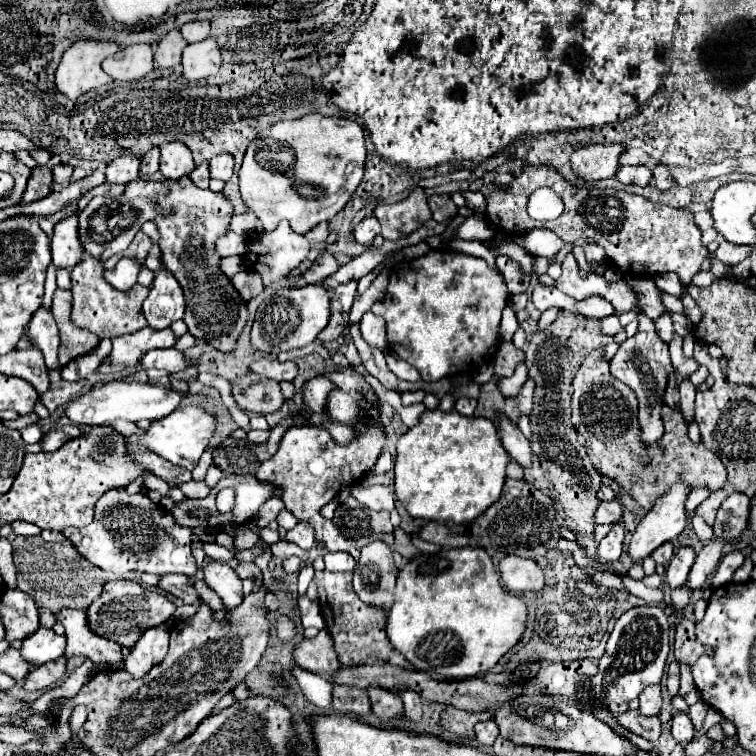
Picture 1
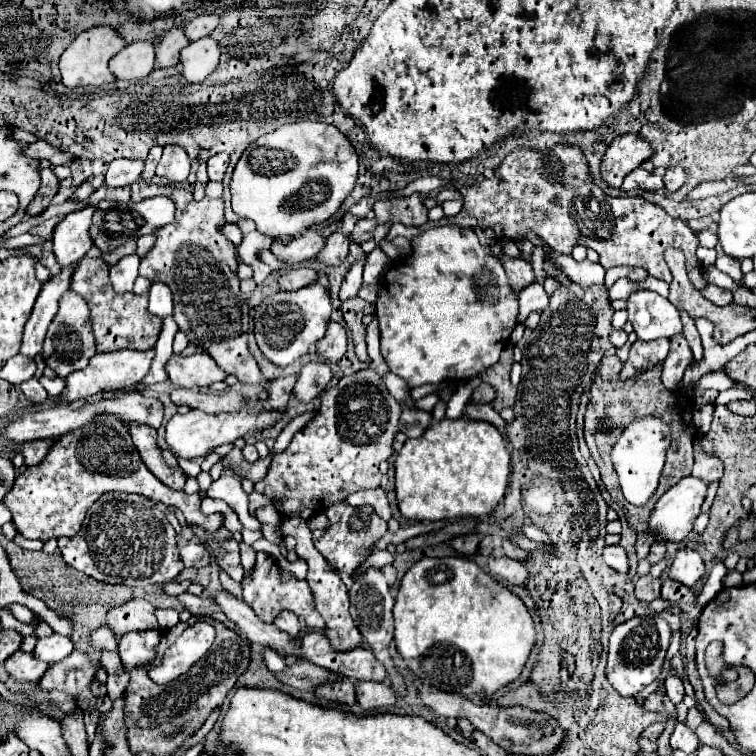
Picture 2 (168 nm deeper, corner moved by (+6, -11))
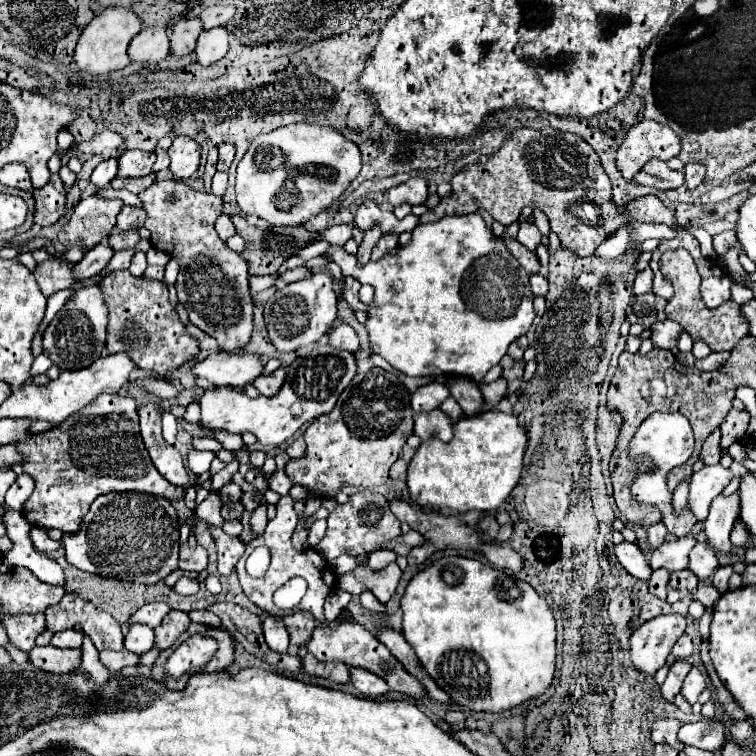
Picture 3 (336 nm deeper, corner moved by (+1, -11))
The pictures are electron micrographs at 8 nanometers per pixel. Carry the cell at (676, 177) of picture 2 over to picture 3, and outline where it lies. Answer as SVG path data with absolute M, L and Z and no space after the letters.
M697 162L685 164L685 186L689 190L697 188L703 182L703 176L705 176L705 166L703 164L697 164Z

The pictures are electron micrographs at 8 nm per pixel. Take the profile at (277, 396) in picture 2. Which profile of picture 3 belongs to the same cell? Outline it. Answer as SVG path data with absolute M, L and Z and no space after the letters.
M277 368L273 374L269 376L259 376L253 380L253 386L263 394L263 396L275 396L275 392L279 392L279 386L283 386L285 380L285 370Z

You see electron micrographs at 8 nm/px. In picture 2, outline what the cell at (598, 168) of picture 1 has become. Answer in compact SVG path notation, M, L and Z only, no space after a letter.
M628 132L628 134L616 136L604 154L602 178L612 188L620 188L624 176L634 168L638 168L652 154L654 154L652 146L640 134Z

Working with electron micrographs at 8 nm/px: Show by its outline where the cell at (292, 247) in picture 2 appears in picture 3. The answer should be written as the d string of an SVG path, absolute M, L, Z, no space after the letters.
M345 224L331 226L331 228L321 232L321 240L329 242L331 246L341 246L343 248L351 240L351 226L345 226Z

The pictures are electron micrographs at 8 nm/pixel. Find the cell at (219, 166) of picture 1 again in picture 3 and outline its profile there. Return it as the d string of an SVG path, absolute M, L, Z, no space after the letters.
M219 144L219 162L217 162L217 170L219 172L227 172L233 158L235 158L235 148L231 144Z

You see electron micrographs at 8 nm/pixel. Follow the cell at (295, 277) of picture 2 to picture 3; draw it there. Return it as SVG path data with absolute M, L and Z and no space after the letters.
M277 274L277 276L255 276L255 278L249 278L249 282L251 282L251 294L275 286L277 280L279 280L279 276L281 274Z

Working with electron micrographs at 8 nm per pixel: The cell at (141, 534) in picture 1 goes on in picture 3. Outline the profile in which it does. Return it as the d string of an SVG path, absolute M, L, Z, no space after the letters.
M115 492L99 496L91 504L77 534L63 534L61 542L67 562L83 572L115 576L115 580L155 584L177 570L177 532L177 512L169 500L143 492Z

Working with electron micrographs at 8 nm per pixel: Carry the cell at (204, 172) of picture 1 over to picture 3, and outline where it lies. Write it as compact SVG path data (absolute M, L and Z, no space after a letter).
M217 148L209 150L209 156L207 156L207 162L205 162L203 182L204 188L208 193L211 192L211 178L213 178L213 174L217 172L217 170L215 170L215 164L217 164Z

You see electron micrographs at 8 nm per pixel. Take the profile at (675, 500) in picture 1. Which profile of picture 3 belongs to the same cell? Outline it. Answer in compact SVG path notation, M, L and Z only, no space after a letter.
M721 464L705 466L699 472L695 472L689 480L689 510L697 518L697 522L705 522L709 506L713 498L721 494L721 490L731 482L733 474L729 468L723 468Z

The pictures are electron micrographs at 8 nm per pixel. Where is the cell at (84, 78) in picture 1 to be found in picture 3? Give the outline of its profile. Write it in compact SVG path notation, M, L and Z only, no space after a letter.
M107 8L103 14L93 18L85 26L85 30L77 42L77 48L75 48L75 56L73 56L77 68L83 72L89 72L89 74L95 74L95 76L125 68L129 64L127 46L133 40L133 36L139 34L139 30L141 30L141 20L133 12L129 12L125 8Z

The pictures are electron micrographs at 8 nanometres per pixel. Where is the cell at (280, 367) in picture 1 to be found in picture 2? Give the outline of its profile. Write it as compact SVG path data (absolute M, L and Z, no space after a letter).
M136 182L132 184L132 202L142 202L152 196L168 196L176 204L176 218L172 224L162 226L154 232L156 242L150 248L150 252L140 260L140 274L148 280L160 280L170 286L172 298L174 298L174 318L180 326L180 330L186 332L190 344L196 344L204 348L222 370L236 376L240 382L246 384L260 384L262 372L254 360L252 354L246 352L246 334L248 334L248 302L244 300L240 292L240 280L238 280L238 258L236 258L236 246L222 238L222 224L224 220L224 202L204 198L196 202L192 198L192 192L176 186L158 186L158 184L146 184Z

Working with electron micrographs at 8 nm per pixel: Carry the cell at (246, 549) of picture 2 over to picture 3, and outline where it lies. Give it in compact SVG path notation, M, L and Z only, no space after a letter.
M265 506L261 508L255 508L251 512L251 520L249 520L249 526L251 526L251 538L259 538L263 532L265 532L265 526L267 526L267 512L265 512Z

